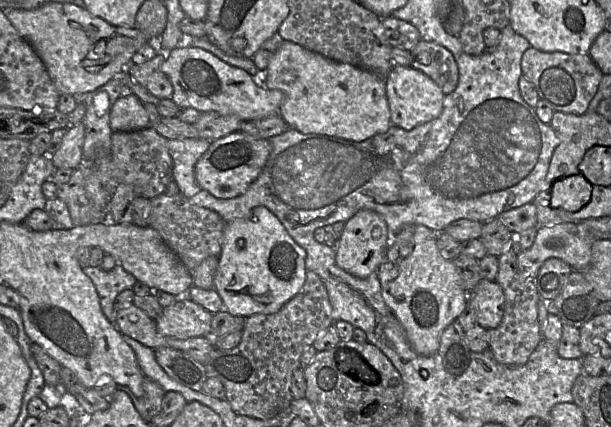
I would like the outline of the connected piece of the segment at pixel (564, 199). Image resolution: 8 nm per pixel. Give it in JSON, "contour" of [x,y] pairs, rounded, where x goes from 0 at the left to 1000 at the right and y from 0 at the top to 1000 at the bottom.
{"contour":[[[938,410],[902,433],[902,480],[930,496],[944,496],[964,475],[971,431],[954,410]]]}

